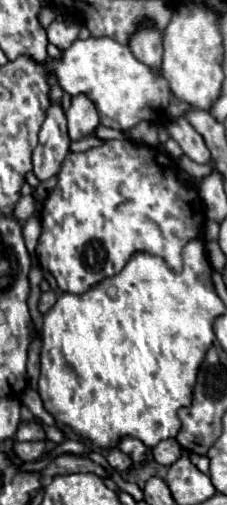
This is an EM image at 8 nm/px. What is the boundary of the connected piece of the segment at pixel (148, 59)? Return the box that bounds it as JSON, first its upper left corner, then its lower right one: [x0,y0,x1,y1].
[128,23,162,71]

